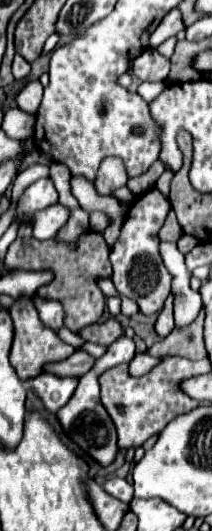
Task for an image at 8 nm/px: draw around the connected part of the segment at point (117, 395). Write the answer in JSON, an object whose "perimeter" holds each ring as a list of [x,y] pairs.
{"perimeter":[[[163,358],[159,366],[141,378],[131,378],[127,364],[109,368],[99,376],[100,399],[117,426],[119,448],[139,448],[173,418],[189,412],[189,396],[179,390],[179,382],[187,378],[189,366],[195,366],[195,362],[187,358]]]}

